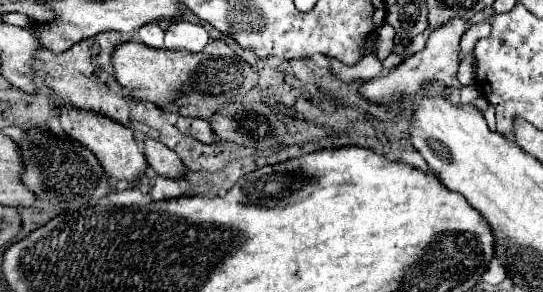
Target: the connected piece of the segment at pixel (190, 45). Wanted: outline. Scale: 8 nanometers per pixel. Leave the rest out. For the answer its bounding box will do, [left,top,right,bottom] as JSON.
[164,21,210,53]

